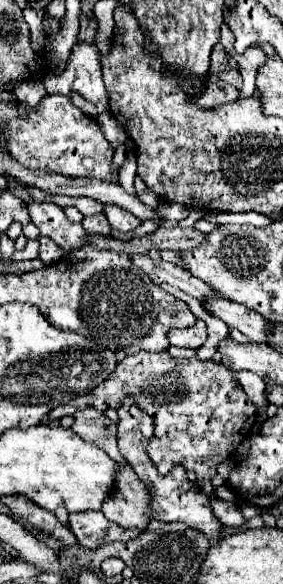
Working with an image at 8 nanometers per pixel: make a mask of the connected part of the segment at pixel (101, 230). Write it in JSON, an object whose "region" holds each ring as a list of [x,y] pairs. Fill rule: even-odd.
{"region":[[[93,214],[89,218],[83,218],[81,226],[91,232],[91,234],[97,234],[97,236],[105,236],[105,238],[113,238],[111,236],[111,226],[105,222],[105,216],[103,214]]]}

